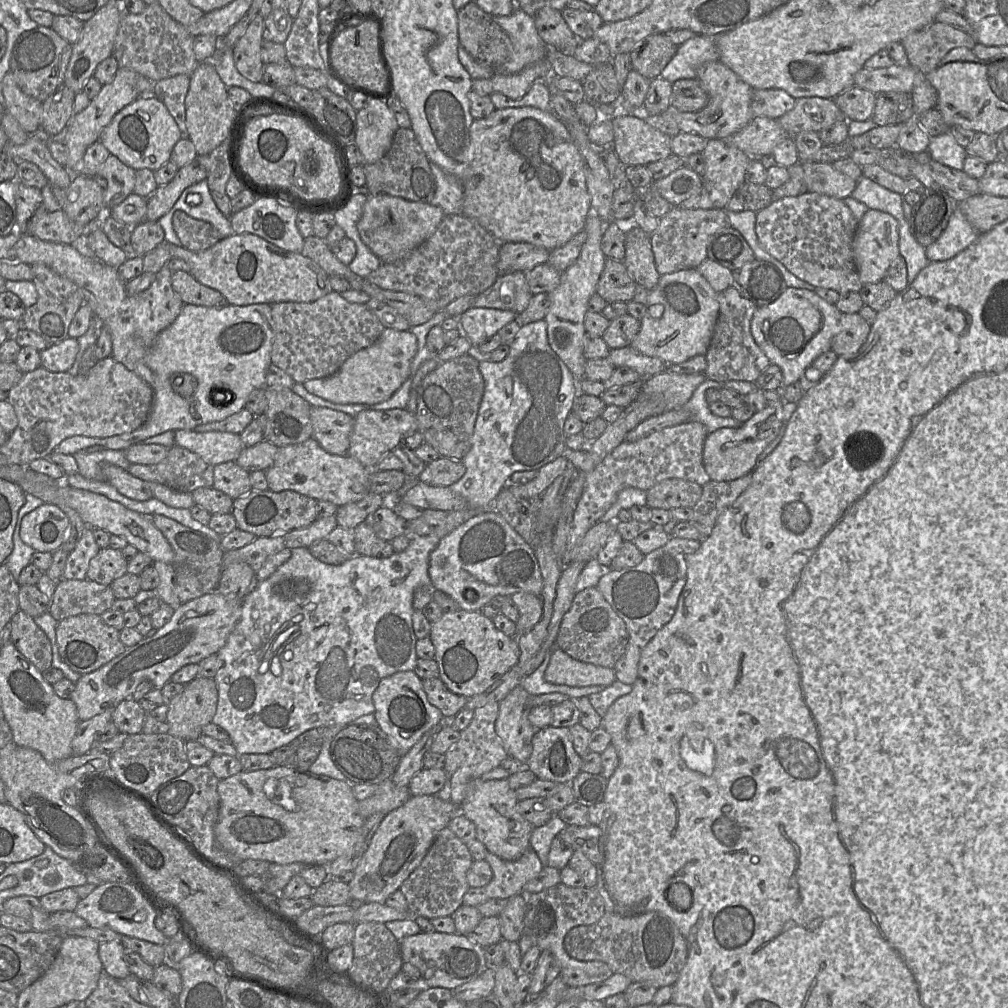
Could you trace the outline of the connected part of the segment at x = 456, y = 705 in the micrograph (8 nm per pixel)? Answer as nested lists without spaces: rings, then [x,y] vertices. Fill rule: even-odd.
[[[440,678],[423,679],[422,684],[429,703],[441,711],[444,719],[452,719],[464,708],[467,697],[448,690]]]

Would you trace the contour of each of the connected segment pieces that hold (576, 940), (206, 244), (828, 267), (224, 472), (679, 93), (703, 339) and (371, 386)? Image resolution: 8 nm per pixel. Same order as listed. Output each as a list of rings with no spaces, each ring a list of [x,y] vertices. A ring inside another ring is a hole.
[[[606,911],[595,924],[572,928],[564,937],[563,947],[573,959],[604,962],[613,973],[623,974],[631,982],[646,982],[657,989],[677,981],[688,954],[686,940],[676,925],[664,915],[653,911],[632,916]]]
[[[182,211],[173,214],[172,225],[181,246],[192,252],[204,251],[222,239],[211,224],[194,219]]]
[[[806,191],[797,196],[773,200],[767,207],[757,211],[755,232],[760,246],[799,279],[838,293],[859,292],[863,283],[858,275],[853,252],[853,238],[858,222],[842,199]]]
[[[236,461],[214,466],[213,487],[233,500],[247,495],[251,490],[250,472],[240,467]]]
[[[680,79],[672,84],[671,107],[680,112],[698,112],[708,99],[697,79]]]
[[[697,268],[661,275],[657,286],[649,292],[645,306],[640,330],[629,347],[643,355],[659,358],[668,366],[705,355],[720,306],[718,293]]]
[[[385,328],[379,338],[369,347],[350,356],[333,375],[310,379],[303,383],[306,390],[320,398],[337,404],[377,404],[390,398],[410,375],[410,366],[418,350],[416,336],[409,330]]]

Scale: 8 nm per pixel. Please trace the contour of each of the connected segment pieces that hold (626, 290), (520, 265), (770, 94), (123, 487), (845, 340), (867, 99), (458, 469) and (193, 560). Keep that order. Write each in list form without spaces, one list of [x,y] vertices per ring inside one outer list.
[[[606,259],[597,283],[596,294],[608,304],[613,302],[628,303],[633,299],[636,285],[623,261]]]
[[[526,242],[501,243],[497,263],[499,275],[530,271],[535,266],[546,263],[549,254],[547,249]]]
[[[754,89],[751,98],[753,117],[779,119],[795,106],[796,99],[782,89]]]
[[[112,464],[104,465],[102,472],[104,481],[115,487],[118,492],[127,498],[137,501],[147,501],[153,498],[149,481],[132,476],[127,470]]]
[[[841,313],[840,328],[832,341],[831,350],[838,357],[857,352],[866,341],[871,325],[857,313]]]
[[[853,85],[833,100],[848,121],[865,121],[871,119],[873,115],[876,94]]]
[[[445,457],[429,462],[425,465],[418,479],[432,486],[449,487],[457,482],[465,473],[465,466],[461,460]]]
[[[163,515],[149,516],[171,545],[174,552],[175,593],[182,604],[202,595],[217,591],[222,571],[224,551],[219,543],[202,532],[193,530]]]

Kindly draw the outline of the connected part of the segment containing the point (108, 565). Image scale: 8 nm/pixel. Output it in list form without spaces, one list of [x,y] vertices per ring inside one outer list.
[[[103,548],[90,560],[87,579],[109,586],[115,579],[127,573],[128,562],[121,550]]]

